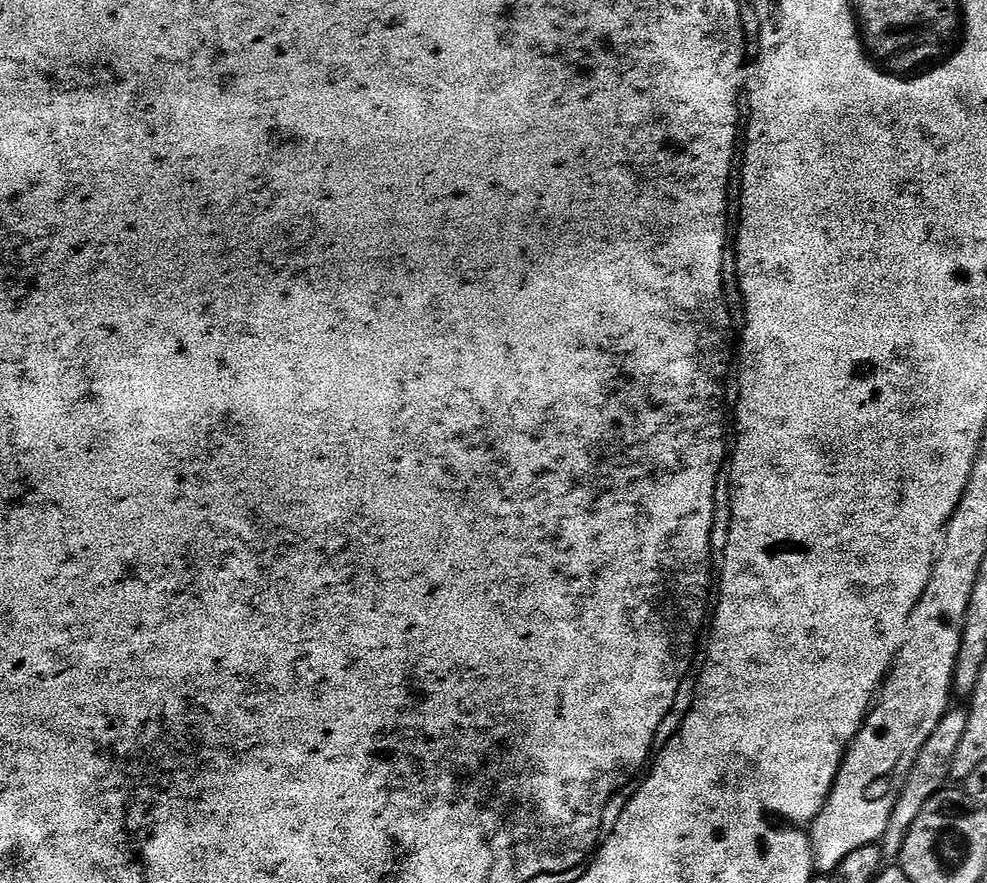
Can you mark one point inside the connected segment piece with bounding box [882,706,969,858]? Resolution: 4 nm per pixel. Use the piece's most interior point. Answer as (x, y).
(933, 767)

